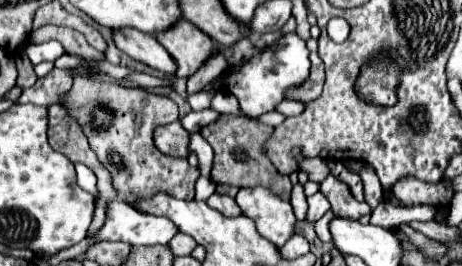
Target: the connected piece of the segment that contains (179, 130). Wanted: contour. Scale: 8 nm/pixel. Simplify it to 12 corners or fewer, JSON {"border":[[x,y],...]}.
{"border":[[176,121],[156,127],[154,145],[188,157],[190,133]]}

